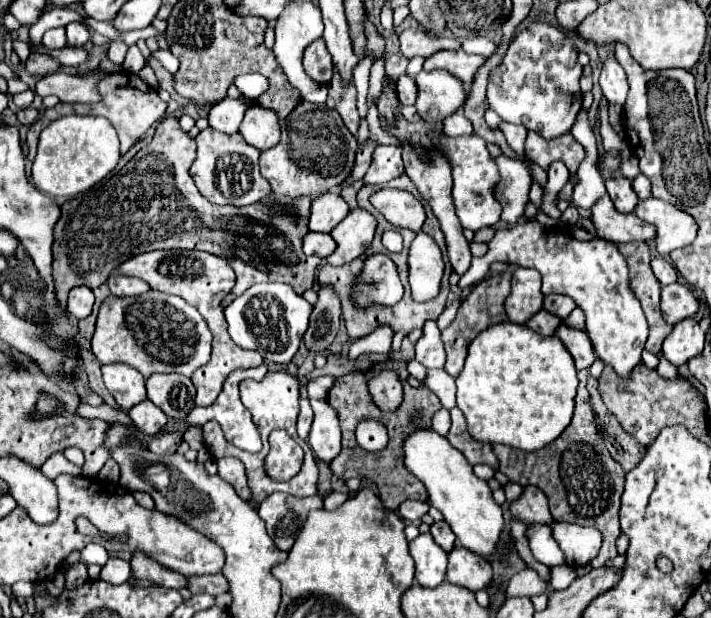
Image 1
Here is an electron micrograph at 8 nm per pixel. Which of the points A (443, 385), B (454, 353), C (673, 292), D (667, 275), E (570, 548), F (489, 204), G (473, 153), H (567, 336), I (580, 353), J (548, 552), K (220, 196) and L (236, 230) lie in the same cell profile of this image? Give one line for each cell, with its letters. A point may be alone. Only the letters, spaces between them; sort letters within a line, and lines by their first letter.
A
B
C
D
E
F G
H I
J
K
L

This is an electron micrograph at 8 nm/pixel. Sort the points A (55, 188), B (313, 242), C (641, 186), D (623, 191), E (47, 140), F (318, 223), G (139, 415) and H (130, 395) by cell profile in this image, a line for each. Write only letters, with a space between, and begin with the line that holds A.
A E
B
C
D
F
G
H

